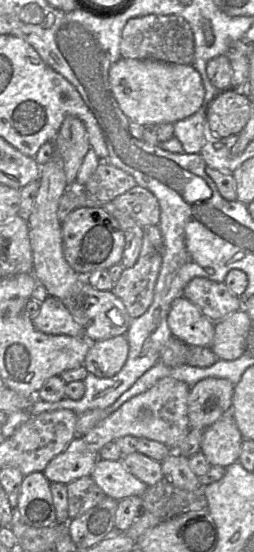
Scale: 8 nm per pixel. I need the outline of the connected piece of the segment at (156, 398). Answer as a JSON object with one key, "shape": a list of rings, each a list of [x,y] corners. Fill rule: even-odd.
{"shape":[[[172,377],[160,379],[149,390],[134,396],[89,430],[83,436],[87,447],[93,452],[99,452],[107,443],[130,435],[158,441],[175,451],[191,430],[188,417],[188,396],[191,387]]]}

